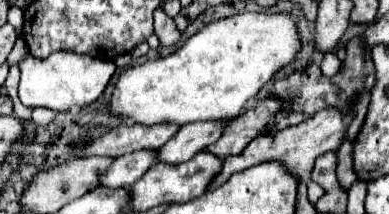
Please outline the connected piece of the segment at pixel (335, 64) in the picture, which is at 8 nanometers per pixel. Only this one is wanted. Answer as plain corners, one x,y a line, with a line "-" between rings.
329,52
329,54
323,56
323,60
319,62
319,66
321,66
321,70
323,70
325,76
333,76
341,68
341,60
335,54

